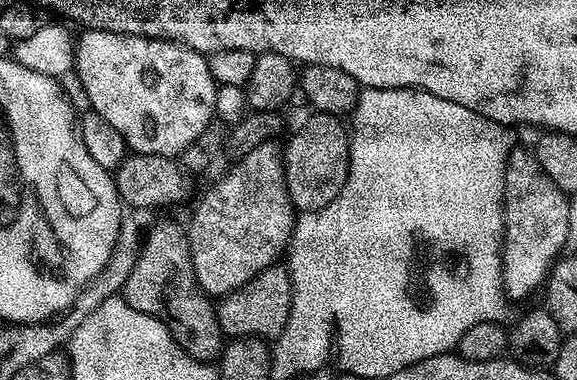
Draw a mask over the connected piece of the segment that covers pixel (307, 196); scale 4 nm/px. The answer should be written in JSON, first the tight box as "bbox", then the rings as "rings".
{"bbox":[283,112,351,212],"rings":[[[315,112],[311,116],[283,150],[288,194],[294,209],[301,212],[326,207],[342,190],[349,176],[351,138],[346,125],[344,128],[338,115]]]}

